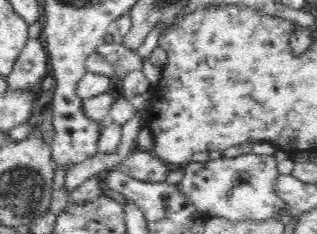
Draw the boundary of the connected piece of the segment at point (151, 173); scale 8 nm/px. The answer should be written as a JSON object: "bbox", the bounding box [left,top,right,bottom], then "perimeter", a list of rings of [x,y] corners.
{"bbox":[115,148,169,183],"perimeter":[[[136,148],[117,163],[115,168],[130,177],[152,183],[166,181],[169,173],[165,162],[156,157],[153,150]]]}

